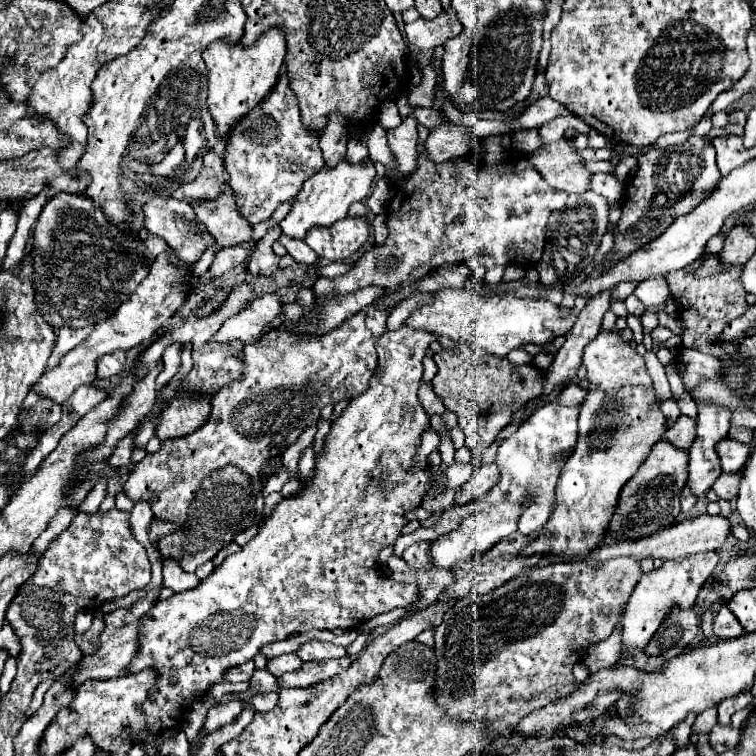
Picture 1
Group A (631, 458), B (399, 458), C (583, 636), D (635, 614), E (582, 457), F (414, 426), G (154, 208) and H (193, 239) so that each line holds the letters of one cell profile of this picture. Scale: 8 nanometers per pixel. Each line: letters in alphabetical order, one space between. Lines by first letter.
A E
B F
C
D
G H

